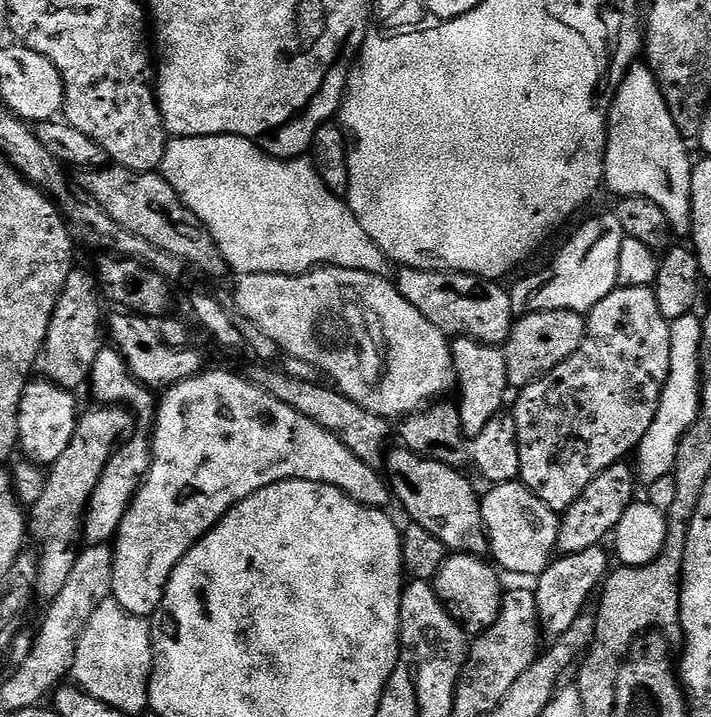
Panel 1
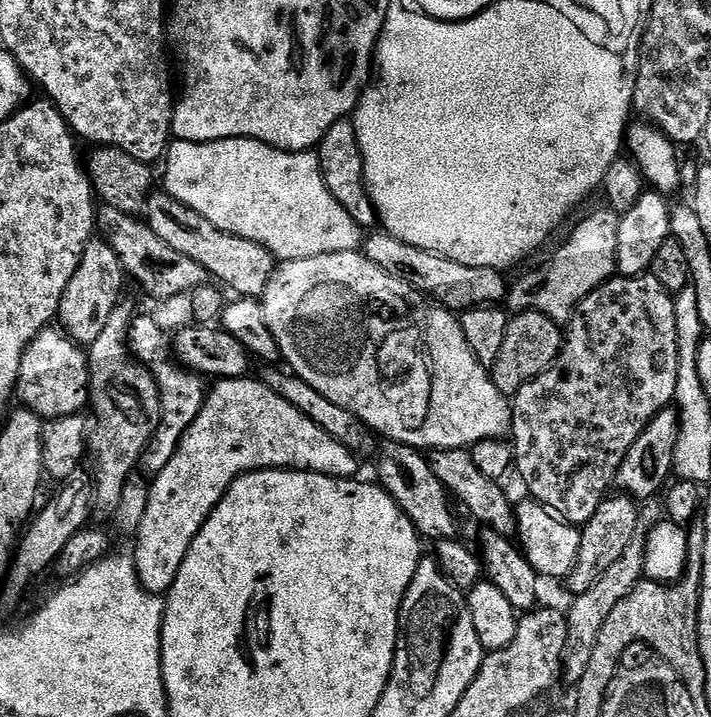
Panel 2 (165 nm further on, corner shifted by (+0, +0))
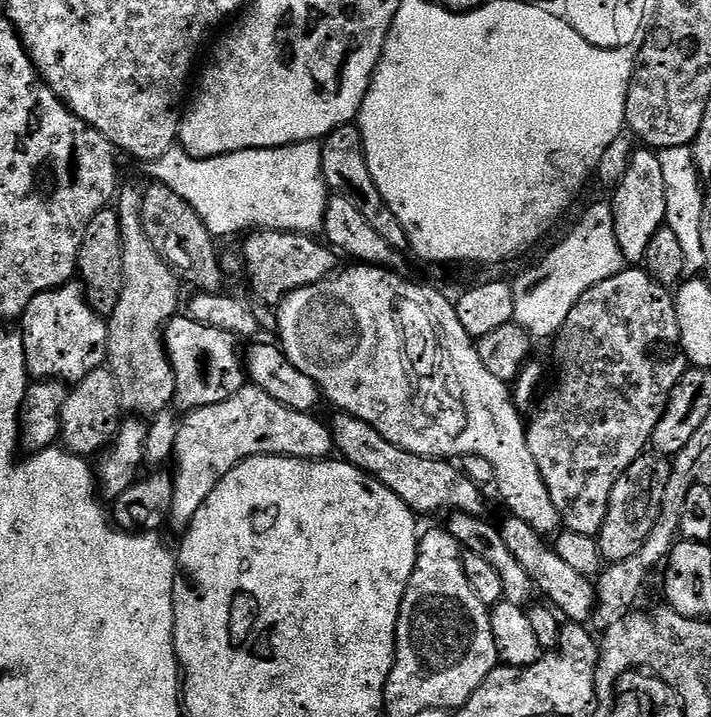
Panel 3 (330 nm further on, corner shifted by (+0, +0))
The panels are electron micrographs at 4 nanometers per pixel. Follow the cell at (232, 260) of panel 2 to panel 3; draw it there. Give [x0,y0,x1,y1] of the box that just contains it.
[242,230,337,305]

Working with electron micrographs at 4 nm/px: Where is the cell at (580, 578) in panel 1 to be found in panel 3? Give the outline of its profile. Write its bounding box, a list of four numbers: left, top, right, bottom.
[598,454,672,564]

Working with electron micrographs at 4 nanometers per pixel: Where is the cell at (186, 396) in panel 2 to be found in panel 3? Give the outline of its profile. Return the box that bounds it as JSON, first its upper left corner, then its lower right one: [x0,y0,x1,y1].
[164,314,246,413]

